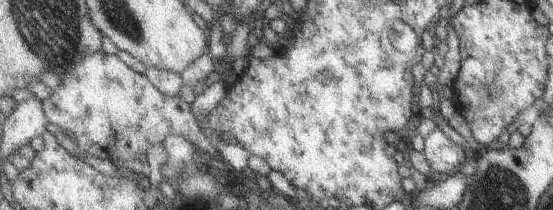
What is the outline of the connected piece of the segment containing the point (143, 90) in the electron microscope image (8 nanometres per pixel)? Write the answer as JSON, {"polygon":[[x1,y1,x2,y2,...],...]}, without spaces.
{"polygon":[[104,52,85,57,75,69,62,76,63,85,53,90,51,96,44,100,44,109,52,124,58,125,73,135,73,140,79,148,89,155,113,161,133,161,147,155,149,147,162,143,167,136,177,134,190,141,204,158,217,157,218,149,201,131,191,104,181,97,167,97,162,90,155,86,146,74,137,73,128,67,117,54]]}

